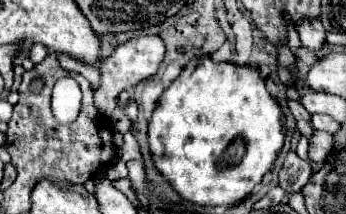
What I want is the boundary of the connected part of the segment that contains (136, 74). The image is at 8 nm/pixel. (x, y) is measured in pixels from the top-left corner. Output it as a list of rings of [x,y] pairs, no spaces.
[[[138,36],[132,38],[124,44],[120,44],[112,56],[108,56],[104,60],[104,64],[100,64],[100,86],[92,86],[94,88],[94,104],[98,106],[98,110],[102,114],[110,114],[114,110],[114,98],[122,92],[122,90],[130,90],[134,86],[138,86],[142,80],[154,76],[160,68],[160,62],[164,58],[166,46],[162,42],[160,36]]]

